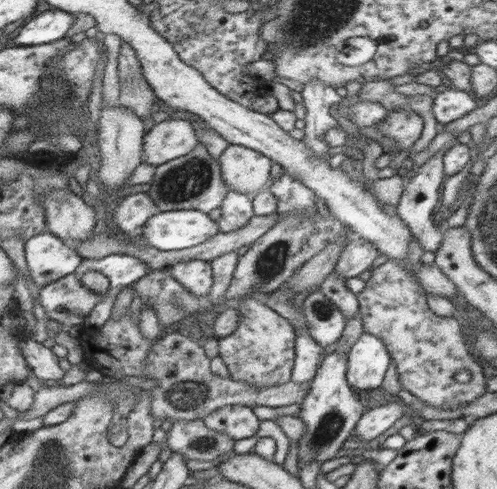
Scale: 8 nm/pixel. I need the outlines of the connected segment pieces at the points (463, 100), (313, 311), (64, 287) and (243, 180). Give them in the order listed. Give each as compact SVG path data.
M458 87L447 89L433 97L433 115L445 126L479 107L479 99Z
M322 292L308 295L303 302L303 310L308 332L320 346L330 346L342 336L347 325L346 318Z
M75 273L41 287L39 295L40 306L48 318L68 327L86 327L90 311L103 298L102 294L84 288Z
M231 144L220 156L221 178L234 192L248 194L267 187L271 180L270 158L240 145Z

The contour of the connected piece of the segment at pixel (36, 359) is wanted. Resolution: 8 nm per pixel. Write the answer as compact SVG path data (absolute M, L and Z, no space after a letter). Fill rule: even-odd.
M30 337L20 340L18 347L24 358L30 363L29 368L39 378L60 382L65 372L59 365L59 357L51 348L45 347Z

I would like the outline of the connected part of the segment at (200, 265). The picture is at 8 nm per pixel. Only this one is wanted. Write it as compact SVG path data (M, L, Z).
M190 260L174 264L167 271L194 296L206 296L213 285L213 273L208 261Z

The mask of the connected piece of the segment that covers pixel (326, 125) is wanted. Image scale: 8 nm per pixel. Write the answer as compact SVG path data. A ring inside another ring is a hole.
M315 75L304 83L301 94L306 106L306 127L302 130L305 133L302 142L321 160L331 162L332 155L327 154L330 146L326 145L323 138L330 128L335 128L338 124L330 114L330 107L341 104L342 98L334 87L330 87Z

